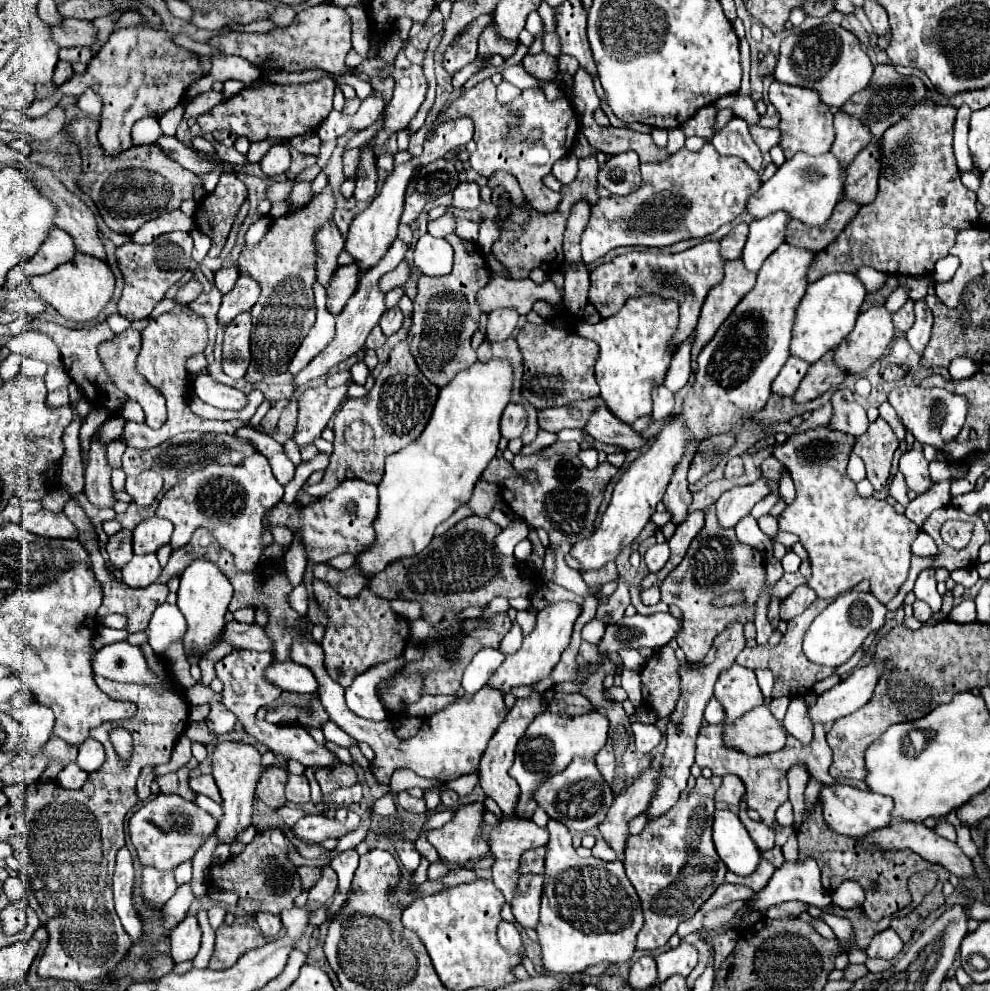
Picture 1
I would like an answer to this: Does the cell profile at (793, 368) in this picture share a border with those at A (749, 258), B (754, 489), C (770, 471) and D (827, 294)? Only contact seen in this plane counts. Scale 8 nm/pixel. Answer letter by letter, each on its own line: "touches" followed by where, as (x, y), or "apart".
A: apart
B: apart
C: apart
D: touches (800, 359)

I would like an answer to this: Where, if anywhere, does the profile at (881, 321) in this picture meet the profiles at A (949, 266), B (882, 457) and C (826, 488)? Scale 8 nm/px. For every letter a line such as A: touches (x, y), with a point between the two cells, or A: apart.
A: apart
B: apart
C: apart

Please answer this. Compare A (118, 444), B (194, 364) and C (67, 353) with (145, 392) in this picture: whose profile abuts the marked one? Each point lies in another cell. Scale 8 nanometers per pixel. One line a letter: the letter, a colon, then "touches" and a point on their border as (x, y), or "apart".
A: apart
B: apart
C: touches (105, 369)

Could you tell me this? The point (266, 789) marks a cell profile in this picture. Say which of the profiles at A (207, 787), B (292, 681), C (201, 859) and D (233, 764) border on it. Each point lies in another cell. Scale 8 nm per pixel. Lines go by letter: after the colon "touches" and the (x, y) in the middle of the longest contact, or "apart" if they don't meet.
A: apart
B: apart
C: apart
D: touches (256, 784)

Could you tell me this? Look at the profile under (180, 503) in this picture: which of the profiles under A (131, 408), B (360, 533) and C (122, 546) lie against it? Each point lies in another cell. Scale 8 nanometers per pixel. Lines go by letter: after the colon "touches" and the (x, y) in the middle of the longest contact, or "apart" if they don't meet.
A: apart
B: touches (263, 523)
C: apart

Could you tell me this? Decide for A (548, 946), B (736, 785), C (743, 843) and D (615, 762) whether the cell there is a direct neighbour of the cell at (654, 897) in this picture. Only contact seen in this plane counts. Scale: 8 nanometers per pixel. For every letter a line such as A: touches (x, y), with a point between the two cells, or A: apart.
A: touches (639, 900)
B: touches (717, 789)
C: touches (714, 844)
D: apart

